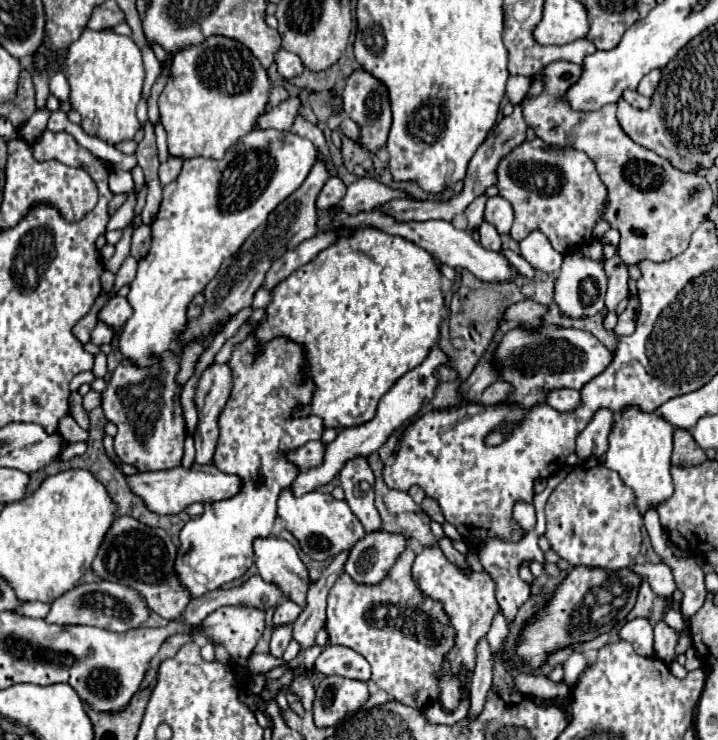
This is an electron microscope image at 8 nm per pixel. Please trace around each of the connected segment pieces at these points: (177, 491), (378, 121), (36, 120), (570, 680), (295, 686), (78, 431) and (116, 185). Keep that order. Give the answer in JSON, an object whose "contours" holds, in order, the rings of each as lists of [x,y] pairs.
{"contours":[[[[194,464],[190,468],[178,466],[160,472],[142,472],[136,476],[126,476],[126,482],[132,488],[132,492],[136,492],[146,502],[146,506],[156,514],[178,514],[188,504],[194,502],[216,502],[216,500],[232,498],[240,488],[238,476],[224,474],[214,464],[206,464],[206,466]]],[[[356,70],[346,80],[342,100],[344,100],[346,116],[352,118],[362,130],[362,136],[358,138],[358,144],[366,146],[370,152],[376,152],[378,148],[382,148],[386,144],[388,130],[390,130],[390,124],[392,124],[388,88],[378,78],[372,78],[372,74],[368,74],[366,70]]],[[[44,108],[44,110],[36,110],[36,114],[26,122],[26,126],[20,130],[20,136],[22,140],[26,140],[28,144],[32,144],[46,128],[46,122],[48,122],[48,116],[50,116],[50,110]]],[[[573,651],[566,663],[563,666],[563,680],[568,686],[574,686],[579,675],[584,670],[587,664],[585,655],[579,651]]],[[[296,668],[296,678],[292,680],[290,688],[296,692],[304,704],[305,711],[312,711],[312,700],[314,700],[314,682],[310,678],[302,678],[302,668]]],[[[66,414],[60,418],[60,434],[64,436],[64,440],[70,444],[70,442],[82,442],[82,440],[88,440],[88,432],[82,430],[76,420]]],[[[112,170],[110,172],[110,190],[114,194],[120,194],[120,192],[134,192],[134,180],[132,180],[132,174],[126,172],[126,170]]]]}

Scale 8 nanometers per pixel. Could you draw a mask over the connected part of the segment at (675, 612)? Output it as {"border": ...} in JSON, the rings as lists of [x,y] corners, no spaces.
{"border":[[[670,608],[670,610],[666,612],[666,616],[664,616],[664,622],[666,622],[668,626],[672,626],[674,630],[678,630],[678,632],[684,630],[684,616],[680,614],[678,608]]]}

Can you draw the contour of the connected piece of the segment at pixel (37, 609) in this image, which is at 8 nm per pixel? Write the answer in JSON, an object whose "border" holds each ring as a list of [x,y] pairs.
{"border":[[[26,602],[24,606],[18,606],[16,612],[30,616],[30,618],[46,618],[48,612],[50,612],[50,604],[46,604],[46,602]]]}

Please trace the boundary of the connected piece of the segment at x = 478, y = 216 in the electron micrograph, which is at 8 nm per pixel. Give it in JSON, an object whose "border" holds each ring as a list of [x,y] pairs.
{"border":[[[478,196],[468,208],[466,208],[466,218],[468,218],[468,232],[478,230],[480,222],[484,220],[484,204],[486,204],[486,196]]]}

